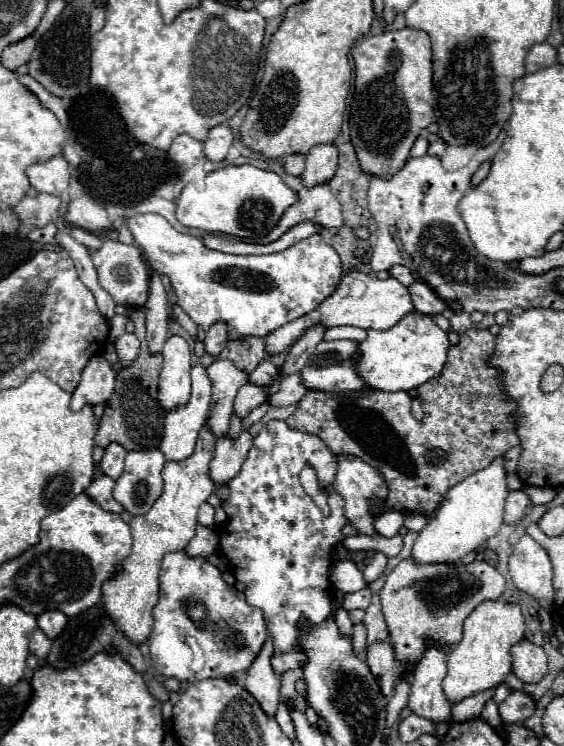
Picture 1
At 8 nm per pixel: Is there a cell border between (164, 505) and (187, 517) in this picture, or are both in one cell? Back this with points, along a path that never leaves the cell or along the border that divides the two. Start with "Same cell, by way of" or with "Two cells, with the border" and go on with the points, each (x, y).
Same cell, by way of (176, 508)

